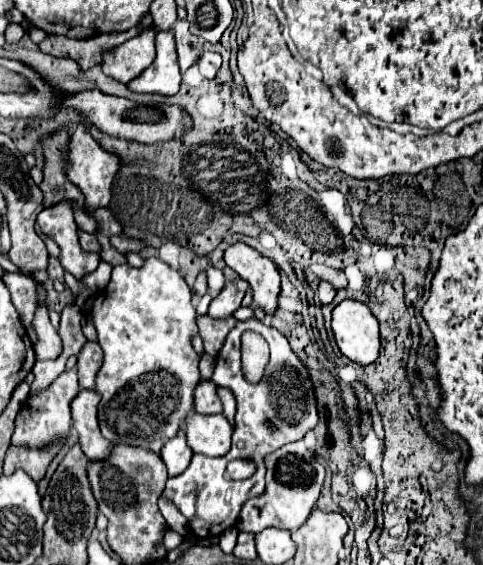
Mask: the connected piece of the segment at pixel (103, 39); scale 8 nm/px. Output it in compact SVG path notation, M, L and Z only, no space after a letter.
M132 27L130 31L124 31L124 33L108 33L108 35L88 37L88 39L80 39L80 41L50 35L40 45L50 47L50 53L64 53L64 55L72 57L74 61L78 61L82 71L86 71L86 69L90 69L94 65L100 65L102 55L106 51L112 51L114 47L122 45L124 41L136 37L140 31L142 31L142 27Z

